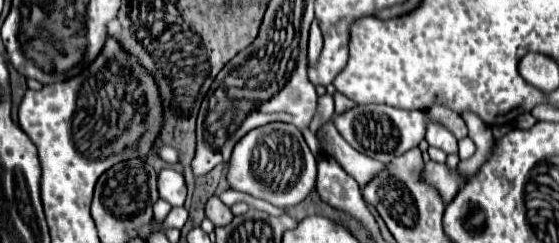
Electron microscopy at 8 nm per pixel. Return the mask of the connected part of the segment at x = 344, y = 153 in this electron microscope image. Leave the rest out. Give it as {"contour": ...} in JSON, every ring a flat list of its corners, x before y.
{"contour":[[332,118,328,122,324,122,320,126,320,138,328,150,330,156,334,156,338,160,338,164,358,182,360,188,368,186,372,182,374,176,378,176,378,172,386,170,388,164,382,164,366,154,360,154,358,150,354,150,342,136,340,132,336,130]]}

